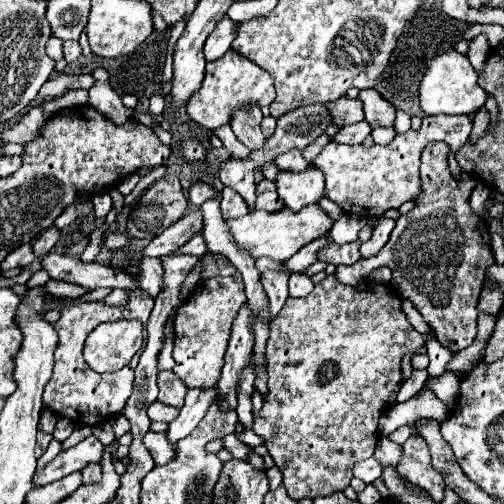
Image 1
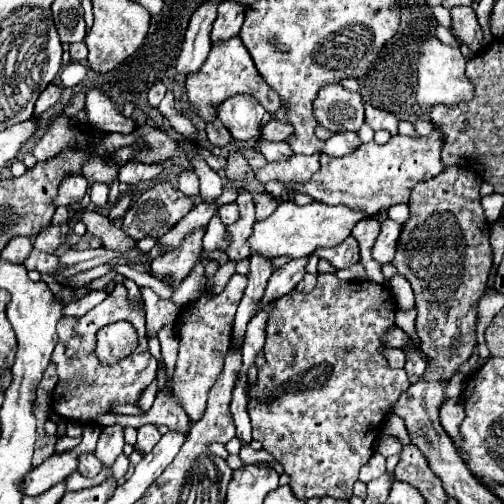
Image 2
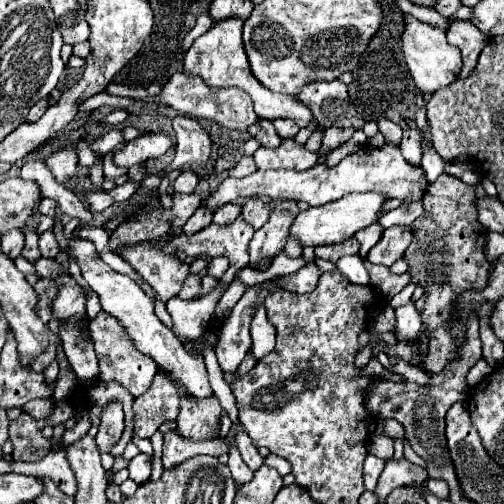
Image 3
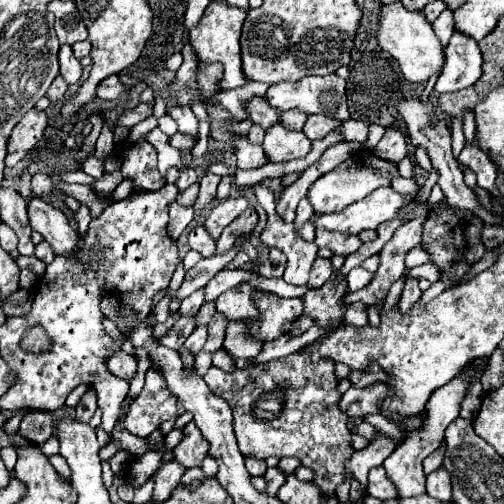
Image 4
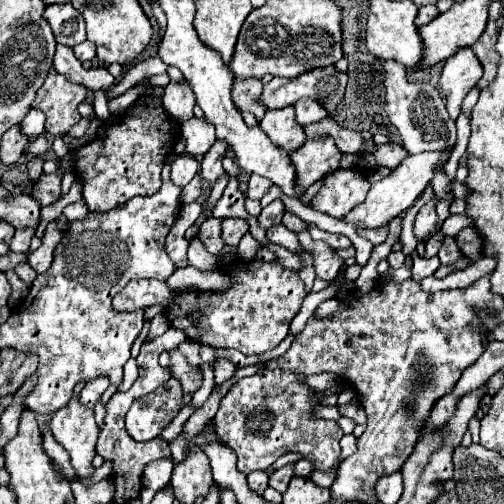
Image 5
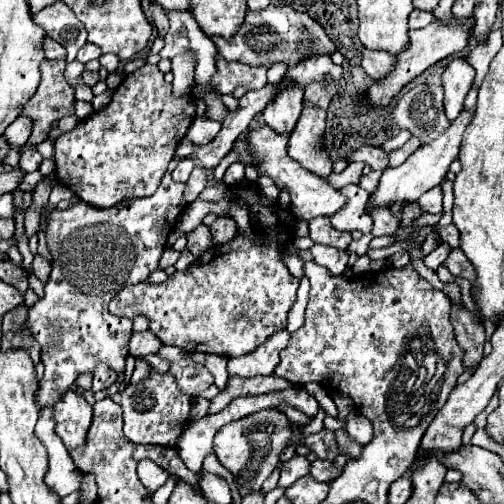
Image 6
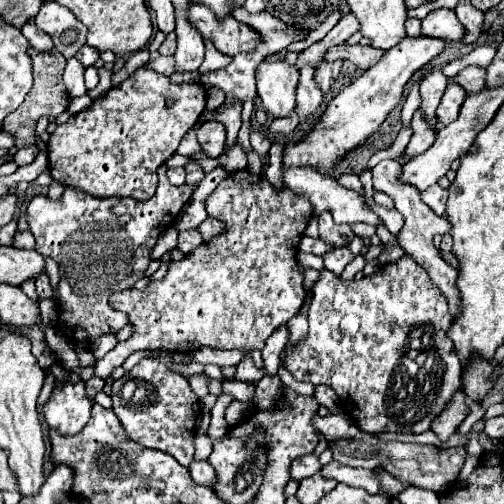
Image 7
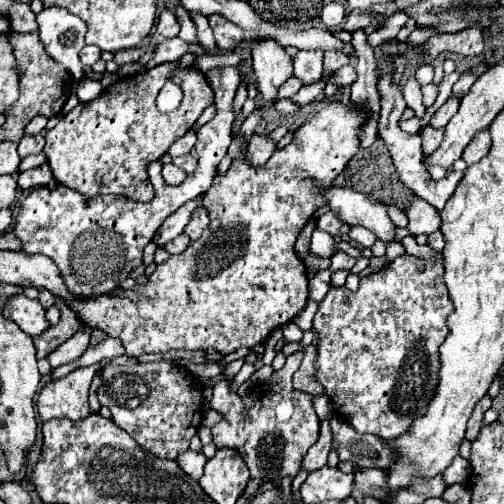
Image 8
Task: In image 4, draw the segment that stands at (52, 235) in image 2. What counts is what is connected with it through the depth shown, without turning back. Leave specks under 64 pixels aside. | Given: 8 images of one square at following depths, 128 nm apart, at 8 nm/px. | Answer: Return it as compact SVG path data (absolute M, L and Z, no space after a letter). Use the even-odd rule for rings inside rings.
M42 240L38 246L36 246L36 252L34 252L40 260L44 260L46 264L50 264L52 260L54 260L54 252L52 252L52 248L50 248L50 244L46 242L46 240Z

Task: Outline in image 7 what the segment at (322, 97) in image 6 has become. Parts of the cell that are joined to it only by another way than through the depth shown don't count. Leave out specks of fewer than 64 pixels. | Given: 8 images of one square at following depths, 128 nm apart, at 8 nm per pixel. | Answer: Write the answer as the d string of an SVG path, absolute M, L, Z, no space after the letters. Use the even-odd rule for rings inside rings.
M336 60L336 62L324 62L318 70L316 70L316 84L318 88L322 90L322 94L328 94L334 80L338 78L338 72L340 72L340 66L342 66L342 60Z

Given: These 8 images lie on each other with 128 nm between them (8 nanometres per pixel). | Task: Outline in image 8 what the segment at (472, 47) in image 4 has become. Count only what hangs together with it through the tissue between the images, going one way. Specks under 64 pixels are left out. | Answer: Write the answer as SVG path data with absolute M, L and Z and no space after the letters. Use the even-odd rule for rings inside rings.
M450 96L450 98L446 100L446 104L440 106L440 108L432 114L430 124L432 124L434 128L444 128L444 126L452 120L452 116L458 112L458 104L460 104L460 100L458 100L456 96Z

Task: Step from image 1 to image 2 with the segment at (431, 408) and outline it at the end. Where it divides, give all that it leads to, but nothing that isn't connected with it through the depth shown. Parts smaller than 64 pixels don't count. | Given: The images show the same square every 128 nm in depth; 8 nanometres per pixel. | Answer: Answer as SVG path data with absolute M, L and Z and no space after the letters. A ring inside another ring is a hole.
M446 400L440 406L440 422L442 428L448 432L448 436L452 440L456 440L456 444L460 444L460 434L458 434L458 426L464 420L464 404L462 400Z

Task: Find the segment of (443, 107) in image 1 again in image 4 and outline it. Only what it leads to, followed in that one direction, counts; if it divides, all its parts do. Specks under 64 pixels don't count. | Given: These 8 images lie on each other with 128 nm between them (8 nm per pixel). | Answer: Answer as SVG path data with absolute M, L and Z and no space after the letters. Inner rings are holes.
M400 2L384 6L380 14L380 28L378 28L378 44L382 50L390 52L408 82L428 82L432 76L440 74L444 68L444 46L436 38L432 24L426 20L422 12L410 12Z

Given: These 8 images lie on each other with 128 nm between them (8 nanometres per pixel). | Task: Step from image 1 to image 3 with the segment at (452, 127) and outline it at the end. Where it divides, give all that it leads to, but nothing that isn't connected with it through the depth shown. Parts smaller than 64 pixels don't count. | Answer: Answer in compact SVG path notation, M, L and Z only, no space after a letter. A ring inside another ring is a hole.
M384 144L382 148L364 146L360 152L346 156L338 166L318 164L310 170L296 172L296 170L266 170L266 172L252 172L246 178L224 178L220 186L206 198L206 208L216 212L220 206L228 202L240 202L240 198L252 196L268 196L274 200L302 200L310 206L320 206L334 202L352 192L380 192L384 198L396 198L404 204L418 202L422 198L422 188L426 184L426 172L422 166L412 166L404 160L400 146Z

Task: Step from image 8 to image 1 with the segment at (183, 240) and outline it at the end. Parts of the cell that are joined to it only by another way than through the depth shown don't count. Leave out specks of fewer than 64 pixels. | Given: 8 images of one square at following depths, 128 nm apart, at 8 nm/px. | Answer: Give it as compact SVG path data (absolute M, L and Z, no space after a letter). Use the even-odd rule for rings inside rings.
M222 188L222 216L224 218L238 218L238 216L244 216L248 214L248 206L244 204L244 198L232 190L232 188Z

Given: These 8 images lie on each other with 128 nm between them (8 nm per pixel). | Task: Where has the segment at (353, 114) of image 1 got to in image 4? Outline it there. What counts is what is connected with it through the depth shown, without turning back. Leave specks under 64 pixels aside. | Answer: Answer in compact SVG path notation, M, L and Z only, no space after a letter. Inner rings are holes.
M336 74L308 76L304 80L292 82L292 84L288 84L288 82L274 84L266 92L266 100L268 100L270 106L274 106L280 112L298 108L306 114L324 114L324 116L332 116L332 118L338 118L338 120L350 118L350 112L348 112L348 106L346 106L346 82L342 78L338 78Z

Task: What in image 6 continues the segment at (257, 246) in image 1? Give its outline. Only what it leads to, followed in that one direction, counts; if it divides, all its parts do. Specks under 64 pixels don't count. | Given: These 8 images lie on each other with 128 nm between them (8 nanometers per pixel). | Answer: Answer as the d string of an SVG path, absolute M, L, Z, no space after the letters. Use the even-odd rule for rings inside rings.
M462 112L454 122L452 126L440 136L436 138L432 144L426 144L426 146L420 146L412 156L406 158L404 164L396 166L396 168L386 168L376 190L370 194L370 206L372 208L386 208L388 204L398 204L398 206L404 206L404 204L412 204L416 202L426 190L438 186L450 164L458 158L458 152L460 152L460 140L462 140L462 134L464 134L464 128L470 124L472 120L472 112Z

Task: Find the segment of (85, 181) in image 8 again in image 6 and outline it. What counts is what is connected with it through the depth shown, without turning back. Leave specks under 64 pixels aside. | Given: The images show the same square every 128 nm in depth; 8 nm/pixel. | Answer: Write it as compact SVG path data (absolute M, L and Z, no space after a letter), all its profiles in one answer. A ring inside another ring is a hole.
M144 64L142 68L138 68L136 72L132 72L132 74L118 86L116 94L112 96L112 102L110 102L104 110L100 110L100 112L84 118L72 132L62 134L62 136L54 142L54 144L56 144L56 156L54 156L54 158L56 158L56 174L58 174L58 180L60 180L64 186L68 186L70 190L74 190L80 200L84 200L86 204L92 204L94 208L112 208L112 206L116 206L116 204L120 204L120 202L124 202L124 200L142 198L142 196L152 196L152 194L158 190L160 180L162 180L162 176L164 176L170 160L174 158L176 146L178 146L178 142L184 138L188 126L190 126L192 120L194 120L194 112L196 112L196 104L194 104L190 98L178 98L178 100L176 100L176 98L172 98L172 92L170 92L170 90L172 90L172 86L164 82L164 74L158 70L158 66Z

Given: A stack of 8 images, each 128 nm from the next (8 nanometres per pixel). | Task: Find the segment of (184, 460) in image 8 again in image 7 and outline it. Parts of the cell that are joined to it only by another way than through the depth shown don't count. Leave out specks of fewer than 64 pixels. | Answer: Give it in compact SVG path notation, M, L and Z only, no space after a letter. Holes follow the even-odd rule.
M194 460L190 464L190 474L192 474L192 480L196 480L196 484L200 484L200 486L210 486L212 488L212 484L216 480L216 472L208 462Z

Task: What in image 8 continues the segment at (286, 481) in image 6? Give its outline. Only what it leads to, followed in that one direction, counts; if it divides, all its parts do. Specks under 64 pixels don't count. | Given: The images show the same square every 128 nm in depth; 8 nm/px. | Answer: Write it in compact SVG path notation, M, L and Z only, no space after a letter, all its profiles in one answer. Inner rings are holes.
M328 420L320 422L320 430L322 432L320 432L318 442L310 448L310 452L302 460L302 470L306 470L306 472L320 470L322 466L326 466L326 460L328 460L328 452L332 448L332 434L330 434Z

